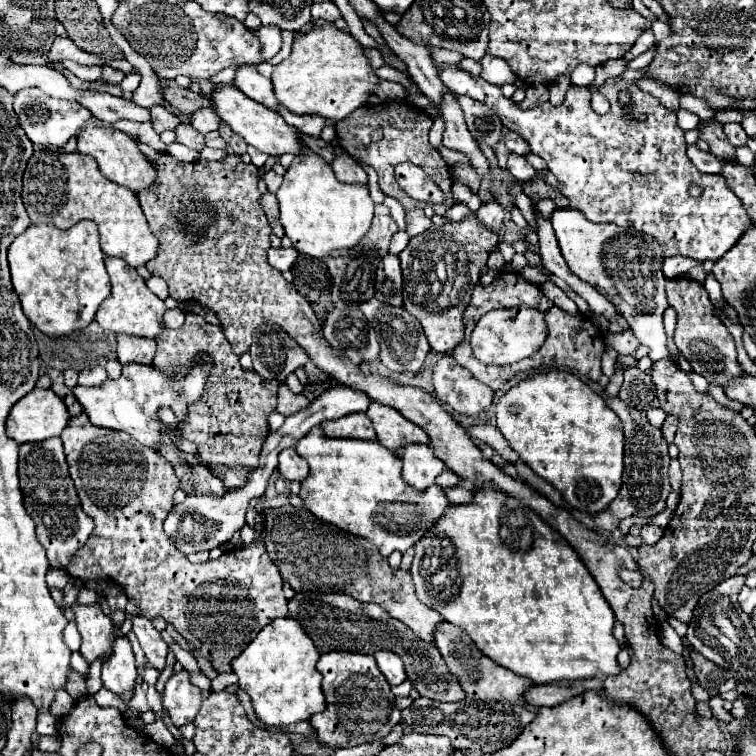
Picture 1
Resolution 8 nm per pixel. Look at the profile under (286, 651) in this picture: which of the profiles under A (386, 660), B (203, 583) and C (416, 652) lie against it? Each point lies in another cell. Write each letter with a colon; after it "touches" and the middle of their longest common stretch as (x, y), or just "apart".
A: apart
B: touches (253, 638)
C: touches (306, 633)

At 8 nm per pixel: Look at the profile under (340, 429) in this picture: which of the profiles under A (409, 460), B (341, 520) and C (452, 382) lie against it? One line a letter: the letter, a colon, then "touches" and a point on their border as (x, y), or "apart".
A: apart
B: touches (344, 437)
C: apart

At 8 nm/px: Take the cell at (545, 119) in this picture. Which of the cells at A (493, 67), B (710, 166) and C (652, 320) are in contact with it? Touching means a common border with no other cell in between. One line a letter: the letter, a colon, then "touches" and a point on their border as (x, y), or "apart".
A: touches (488, 82)
B: touches (696, 166)
C: touches (620, 226)

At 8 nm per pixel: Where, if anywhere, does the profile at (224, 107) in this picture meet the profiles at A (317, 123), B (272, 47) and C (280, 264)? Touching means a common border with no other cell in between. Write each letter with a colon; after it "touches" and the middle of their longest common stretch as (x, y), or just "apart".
A: touches (287, 122)
B: apart
C: apart

